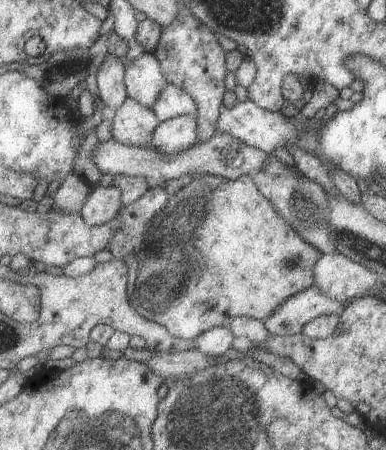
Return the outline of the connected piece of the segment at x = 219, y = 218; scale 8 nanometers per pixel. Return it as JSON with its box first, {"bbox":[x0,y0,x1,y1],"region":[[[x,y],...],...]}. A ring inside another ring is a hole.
{"bbox":[133,173,323,341],"region":[[[196,173],[187,179],[178,193],[169,196],[166,209],[150,225],[146,244],[133,305],[144,317],[166,326],[174,337],[188,341],[208,329],[228,326],[234,317],[253,317],[266,321],[266,317],[270,317],[270,313],[274,313],[274,309],[278,309],[288,297],[314,285],[312,269],[314,263],[323,256],[280,217],[274,205],[270,205],[270,201],[258,191],[249,174],[232,180]]]}

